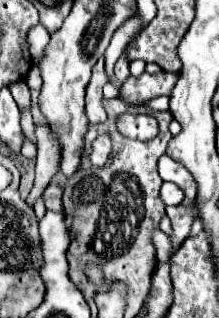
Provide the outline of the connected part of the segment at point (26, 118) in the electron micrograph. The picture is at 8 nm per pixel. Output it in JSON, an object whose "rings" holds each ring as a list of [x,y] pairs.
{"rings":[[[30,109],[20,110],[21,120],[20,124],[23,130],[24,135],[35,144],[35,136],[34,136],[34,123]]]}

